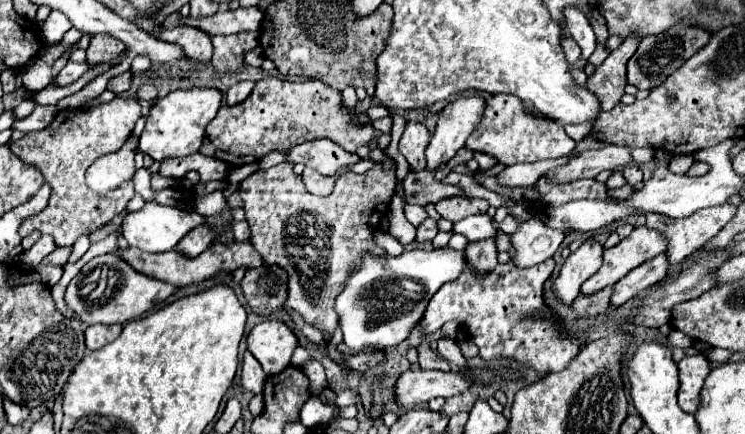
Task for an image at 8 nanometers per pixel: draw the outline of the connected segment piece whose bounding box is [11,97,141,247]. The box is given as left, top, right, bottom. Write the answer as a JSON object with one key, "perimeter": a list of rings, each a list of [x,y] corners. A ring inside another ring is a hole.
{"perimeter":[[[115,97],[113,101],[89,111],[59,111],[47,129],[27,133],[23,139],[13,141],[11,151],[23,163],[37,167],[53,189],[45,211],[41,211],[37,217],[25,219],[19,227],[19,235],[27,237],[37,229],[41,231],[41,235],[51,235],[57,247],[71,247],[81,235],[89,235],[101,229],[115,215],[119,215],[135,195],[133,181],[129,180],[115,190],[99,195],[87,187],[85,171],[97,157],[119,151],[123,143],[131,137],[135,121],[139,117],[141,105],[137,99]]]}

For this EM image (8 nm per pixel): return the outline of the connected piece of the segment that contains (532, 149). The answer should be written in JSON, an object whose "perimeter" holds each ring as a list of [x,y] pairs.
{"perimeter":[[[491,95],[485,99],[483,117],[475,127],[475,131],[467,137],[465,147],[471,151],[493,155],[503,165],[515,165],[515,163],[535,163],[541,159],[565,157],[573,151],[575,141],[565,133],[561,123],[553,123],[553,119],[537,119],[525,113],[525,105],[519,97]]]}

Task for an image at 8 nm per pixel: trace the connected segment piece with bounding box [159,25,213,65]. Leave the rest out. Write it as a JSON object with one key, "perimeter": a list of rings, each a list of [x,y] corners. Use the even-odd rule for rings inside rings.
{"perimeter":[[[177,25],[175,29],[169,29],[169,31],[159,29],[159,39],[165,39],[167,43],[181,45],[185,55],[195,63],[207,65],[211,61],[211,53],[213,53],[211,37],[195,27]]]}

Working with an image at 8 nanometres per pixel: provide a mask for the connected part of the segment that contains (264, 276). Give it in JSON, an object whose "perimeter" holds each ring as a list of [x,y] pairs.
{"perimeter":[[[275,265],[247,269],[241,281],[241,291],[253,313],[263,317],[271,315],[287,301],[287,273]]]}

